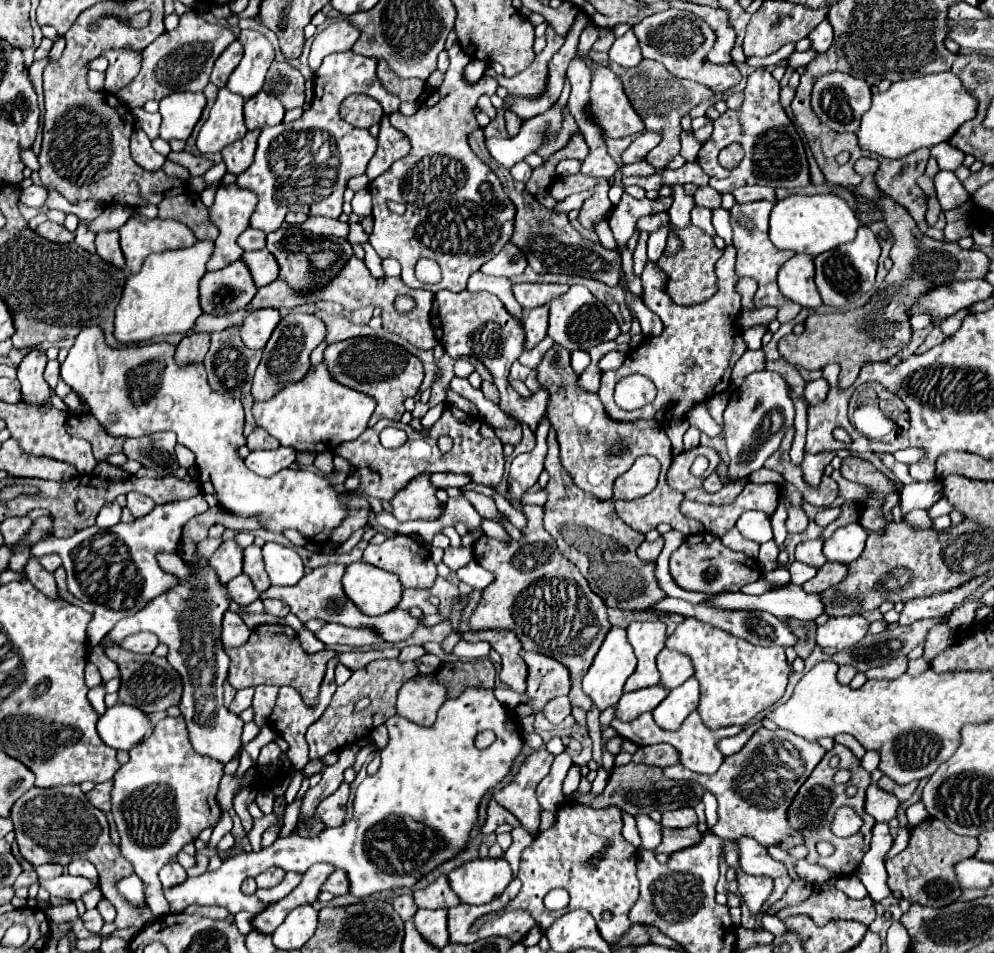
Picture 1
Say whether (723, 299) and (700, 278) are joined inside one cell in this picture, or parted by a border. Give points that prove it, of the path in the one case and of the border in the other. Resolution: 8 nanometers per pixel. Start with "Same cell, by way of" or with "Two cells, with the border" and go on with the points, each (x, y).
Two cells, with the border (690, 306), (700, 304), (700, 302), (708, 300), (708, 298), (711, 298), (716, 293), (717, 276), (715, 275), (715, 265), (720, 259)

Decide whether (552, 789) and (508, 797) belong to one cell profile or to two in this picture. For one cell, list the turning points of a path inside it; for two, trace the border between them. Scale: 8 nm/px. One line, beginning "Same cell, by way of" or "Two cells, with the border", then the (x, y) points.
Two cells, with the border (543, 810), (537, 799), (536, 788), (538, 787), (538, 784), (550, 773), (553, 761), (555, 760), (555, 756)

